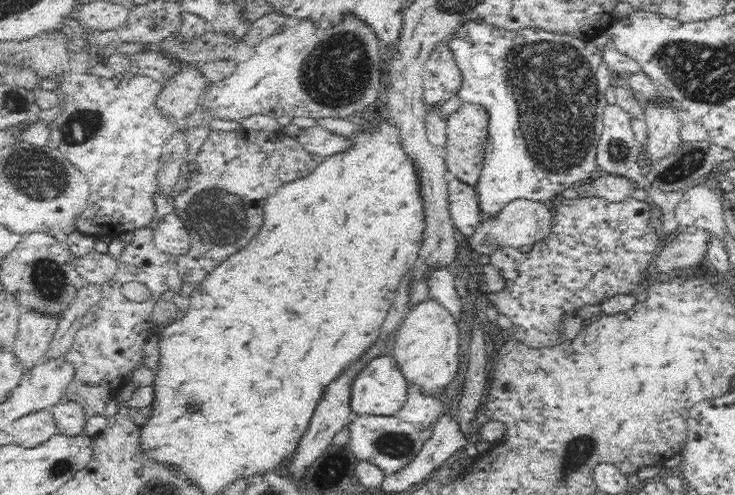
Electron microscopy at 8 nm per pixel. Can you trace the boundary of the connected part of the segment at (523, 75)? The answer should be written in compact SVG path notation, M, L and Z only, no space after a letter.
M467 22L457 30L457 40L451 43L451 48L460 65L463 82L456 103L480 103L486 105L490 112L488 144L484 150L478 180L473 184L478 199L480 223L488 222L488 219L492 222L513 200L549 202L566 188L577 187L597 175L595 148L604 130L602 110L605 108L600 106L604 106L602 100L606 97L596 90L596 80L588 68L590 64L578 50L570 46L570 42L575 39L570 38L570 35L553 34L537 28L510 31L478 22Z

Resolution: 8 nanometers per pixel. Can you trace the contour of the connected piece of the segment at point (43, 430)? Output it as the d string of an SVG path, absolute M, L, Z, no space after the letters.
M51 409L16 419L16 444L21 448L37 448L54 434L57 432Z

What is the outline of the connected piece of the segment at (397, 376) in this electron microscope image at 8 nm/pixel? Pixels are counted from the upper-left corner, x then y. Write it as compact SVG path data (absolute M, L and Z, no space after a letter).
M378 358L358 376L352 388L352 410L369 415L395 415L406 402L409 388L392 358Z

